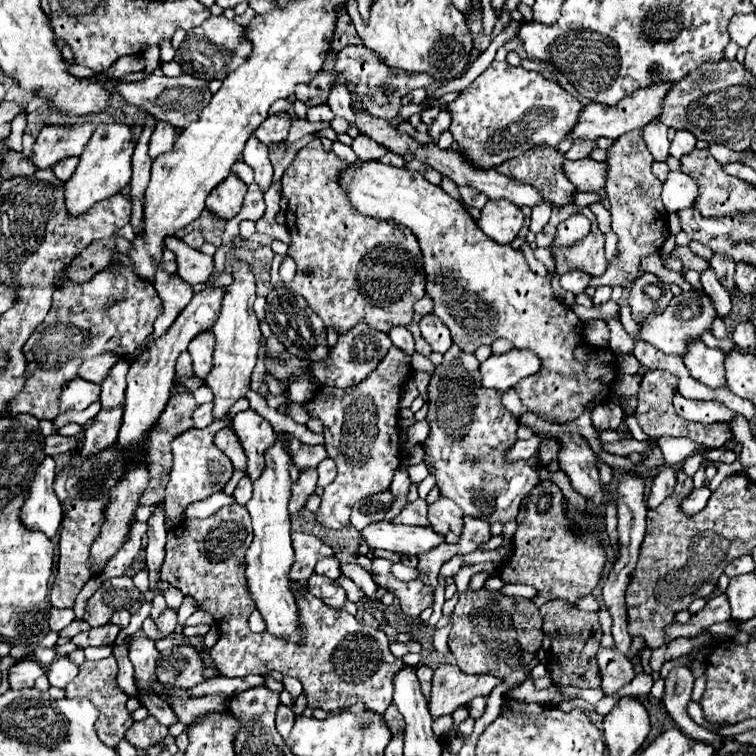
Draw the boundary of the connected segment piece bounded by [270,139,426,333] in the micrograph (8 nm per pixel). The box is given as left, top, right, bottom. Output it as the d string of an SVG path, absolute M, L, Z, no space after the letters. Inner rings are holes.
M314 139L306 147L302 147L292 161L292 165L282 175L282 193L288 197L286 211L286 227L292 237L292 245L288 249L288 257L296 261L296 277L290 283L284 283L278 275L278 267L282 265L280 255L272 261L272 285L286 287L298 295L302 295L310 309L324 321L326 327L336 327L338 333L346 333L358 323L366 323L378 331L390 331L396 325L408 325L414 317L412 305L424 297L424 267L422 267L422 251L418 247L416 235L408 231L404 225L394 221L382 221L368 215L362 215L352 207L344 189L340 189L340 173L344 171L346 161L338 159L334 151L324 151L320 139ZM310 267L312 273L306 275L304 269Z

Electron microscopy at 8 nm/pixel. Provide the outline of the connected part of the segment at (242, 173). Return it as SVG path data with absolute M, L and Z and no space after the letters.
M243 161L236 162L231 171L235 173L246 185L250 185L254 181L253 170Z

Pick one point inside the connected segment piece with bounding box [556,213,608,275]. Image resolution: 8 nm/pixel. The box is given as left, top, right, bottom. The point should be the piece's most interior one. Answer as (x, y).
(587, 255)

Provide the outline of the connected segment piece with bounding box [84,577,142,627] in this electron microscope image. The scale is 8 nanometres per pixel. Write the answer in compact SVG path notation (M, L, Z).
M130 577L108 579L88 599L84 607L84 621L92 627L106 625L114 611L130 609L136 601L142 601L142 593L134 587Z

